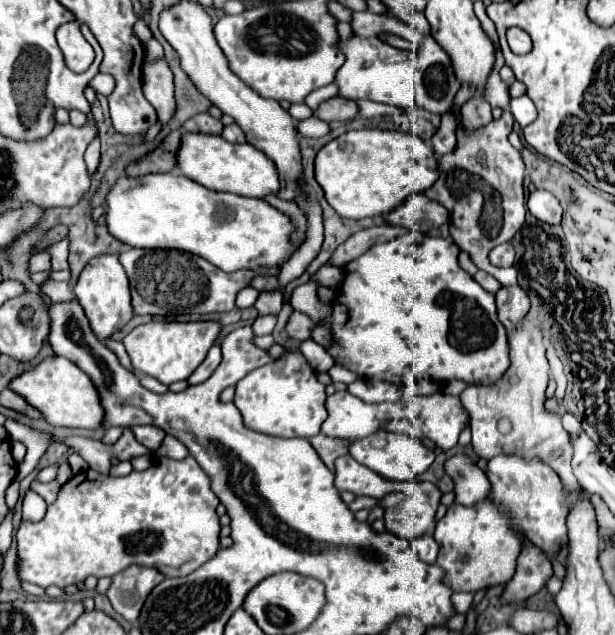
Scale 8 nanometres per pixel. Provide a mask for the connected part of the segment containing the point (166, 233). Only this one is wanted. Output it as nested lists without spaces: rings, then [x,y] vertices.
[[[153,174],[145,178],[121,176],[105,196],[105,224],[113,238],[133,248],[175,248],[199,254],[223,272],[235,272],[255,266],[283,266],[299,248],[291,242],[291,220],[271,208],[261,198],[245,198],[237,194],[221,194],[185,178],[183,174]]]

